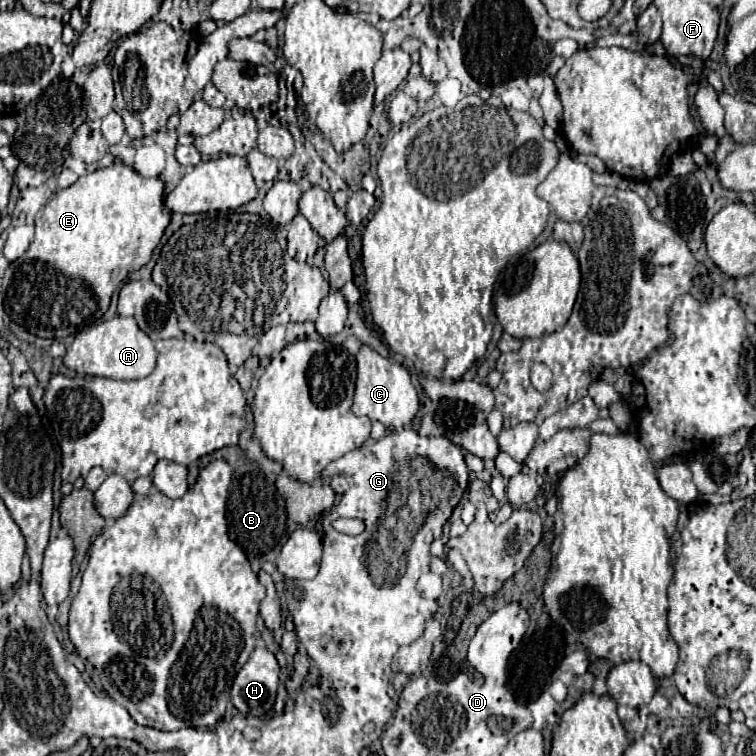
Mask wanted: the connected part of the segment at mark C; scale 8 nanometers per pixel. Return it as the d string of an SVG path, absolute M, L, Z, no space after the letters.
M367 344L359 348L355 358L357 358L357 390L355 390L353 412L357 416L369 416L371 420L385 424L385 428L389 430L401 430L409 426L419 412L419 396L411 382L409 370L381 356L377 350L373 350Z

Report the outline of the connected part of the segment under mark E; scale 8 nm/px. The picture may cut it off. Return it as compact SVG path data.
M111 164L107 168L99 168L91 174L85 174L81 176L75 184L71 184L69 188L63 188L59 190L43 208L41 216L35 220L35 238L29 246L29 250L11 264L11 272L13 272L13 278L11 278L11 284L7 288L7 294L5 294L5 312L7 316L19 324L21 328L25 328L27 332L39 336L39 338L51 338L51 340L65 340L67 336L73 336L73 334L79 334L83 328L89 328L89 324L97 322L109 308L109 300L111 300L111 294L119 288L119 284L137 268L145 266L149 260L151 260L151 254L153 254L153 248L159 244L169 220L171 220L171 212L165 208L163 204L163 188L165 184L159 180L159 178L143 178L141 174L137 174L131 166L123 166L123 164Z

